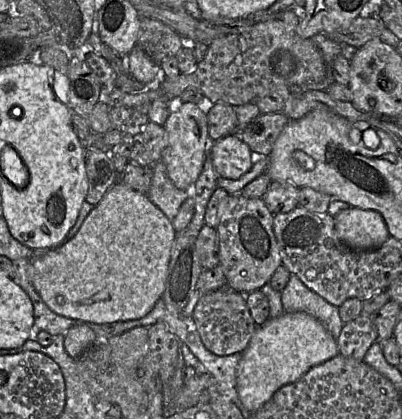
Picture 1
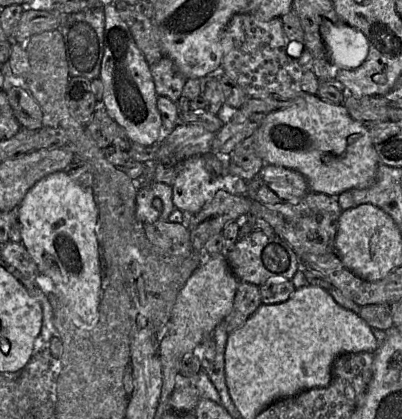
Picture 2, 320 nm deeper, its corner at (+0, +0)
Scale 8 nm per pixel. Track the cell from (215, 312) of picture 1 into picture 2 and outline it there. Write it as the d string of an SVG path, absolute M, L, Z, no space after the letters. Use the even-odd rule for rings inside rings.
M240 281L231 311L223 319L228 333L232 333L258 309L262 304L259 287Z

